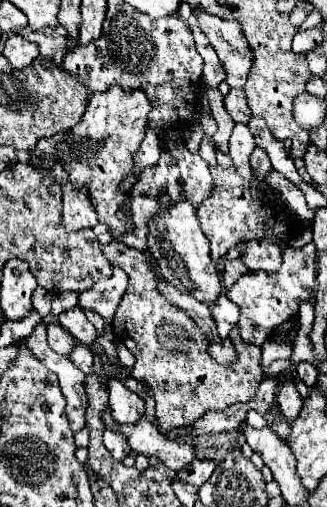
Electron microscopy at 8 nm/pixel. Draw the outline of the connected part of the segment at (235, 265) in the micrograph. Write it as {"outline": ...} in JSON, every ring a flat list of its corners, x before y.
{"outline":[[242,260,240,262,226,262,224,264,224,286,230,288,246,272,250,272,250,270,248,270,248,266]]}

